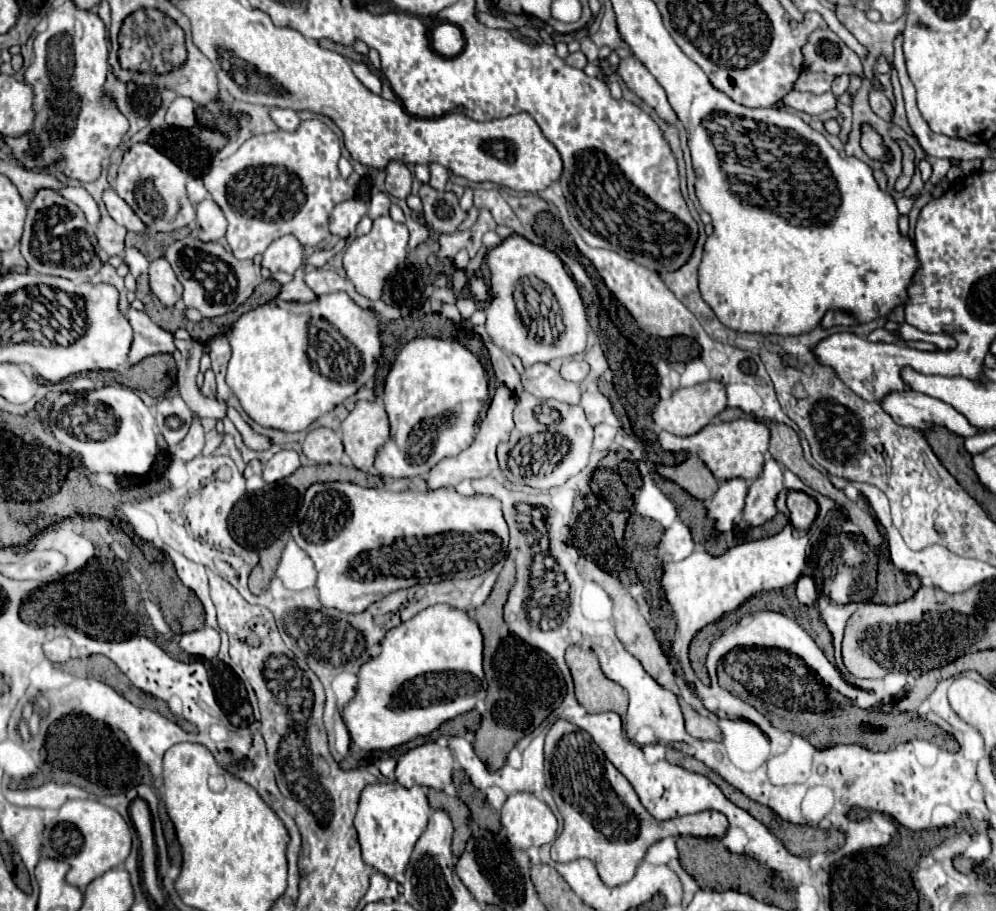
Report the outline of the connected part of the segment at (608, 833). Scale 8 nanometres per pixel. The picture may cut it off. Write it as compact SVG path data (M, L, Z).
M558 719L544 745L546 771L550 775L550 791L564 819L564 829L552 843L552 859L556 863L586 857L596 863L598 875L608 887L628 883L650 845L666 837L716 837L722 839L724 815L704 811L668 821L656 821L640 803L628 779L604 757L592 737L580 727Z

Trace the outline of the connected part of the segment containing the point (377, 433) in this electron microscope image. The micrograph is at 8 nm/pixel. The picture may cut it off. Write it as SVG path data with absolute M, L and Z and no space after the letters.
M356 401L350 415L342 421L342 443L352 465L370 471L376 451L388 439L388 415L378 401Z

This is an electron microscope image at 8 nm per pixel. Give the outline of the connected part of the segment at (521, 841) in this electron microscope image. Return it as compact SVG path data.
M514 793L502 807L502 827L516 849L540 847L556 839L556 817L550 807L532 793Z

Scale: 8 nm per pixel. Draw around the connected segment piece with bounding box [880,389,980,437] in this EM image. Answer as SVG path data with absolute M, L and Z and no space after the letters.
M892 391L880 399L880 407L898 423L914 429L928 429L932 425L942 425L960 437L972 437L980 433L972 427L964 415L944 401L932 399L916 391Z

